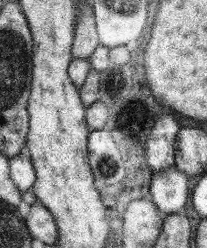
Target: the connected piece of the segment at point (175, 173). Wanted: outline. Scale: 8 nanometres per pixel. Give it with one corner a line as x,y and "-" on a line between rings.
170,167
153,174
149,199
167,217
179,213
189,199
189,177
179,169

